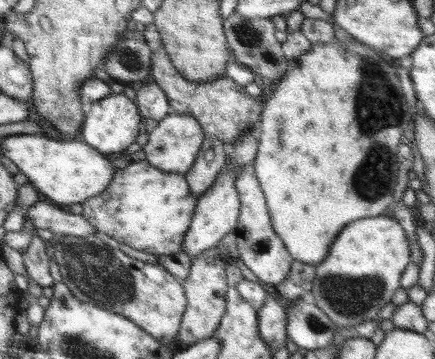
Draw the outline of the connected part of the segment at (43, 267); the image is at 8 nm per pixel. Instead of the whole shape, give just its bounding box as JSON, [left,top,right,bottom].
[22,234,55,287]

